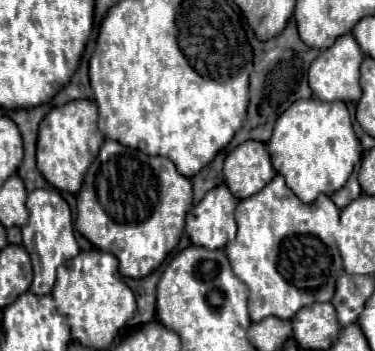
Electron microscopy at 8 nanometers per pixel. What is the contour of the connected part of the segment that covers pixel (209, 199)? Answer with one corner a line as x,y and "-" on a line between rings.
226,184
206,192
206,196
192,206
186,216
186,234
192,244
216,250
224,248
226,242
232,242
236,238
236,204
238,200
230,190
226,190

